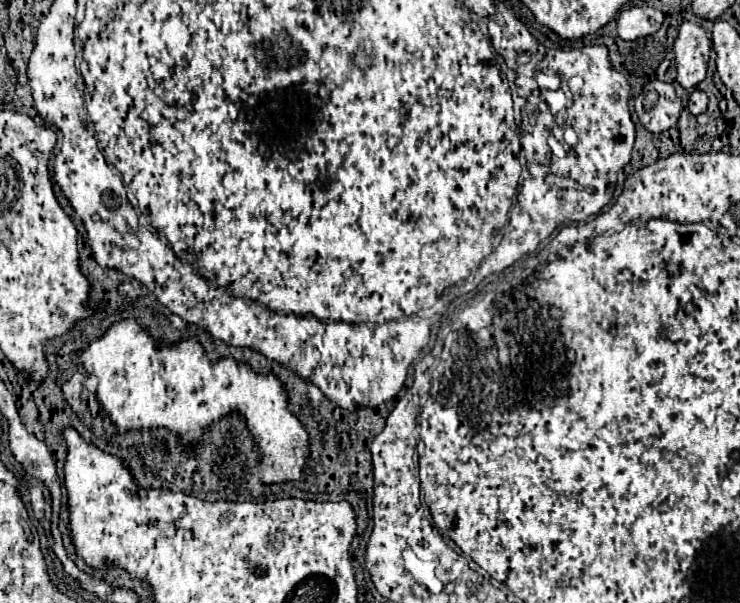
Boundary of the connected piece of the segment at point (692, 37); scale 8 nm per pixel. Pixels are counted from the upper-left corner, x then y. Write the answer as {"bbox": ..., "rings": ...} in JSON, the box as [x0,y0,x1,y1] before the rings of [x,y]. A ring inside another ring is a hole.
{"bbox":[674,22,710,88],"rings":[[[684,22],[678,30],[674,42],[678,82],[682,88],[696,88],[706,78],[708,58],[710,58],[710,40],[702,26]]]}

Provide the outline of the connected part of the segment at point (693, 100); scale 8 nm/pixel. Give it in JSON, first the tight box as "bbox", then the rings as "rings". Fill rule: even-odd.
{"bbox":[688,90,708,116],"rings":[[[694,90],[694,92],[690,94],[690,100],[688,100],[688,110],[690,110],[690,114],[698,116],[698,114],[706,112],[706,102],[708,102],[706,94],[700,92],[700,90]]]}

